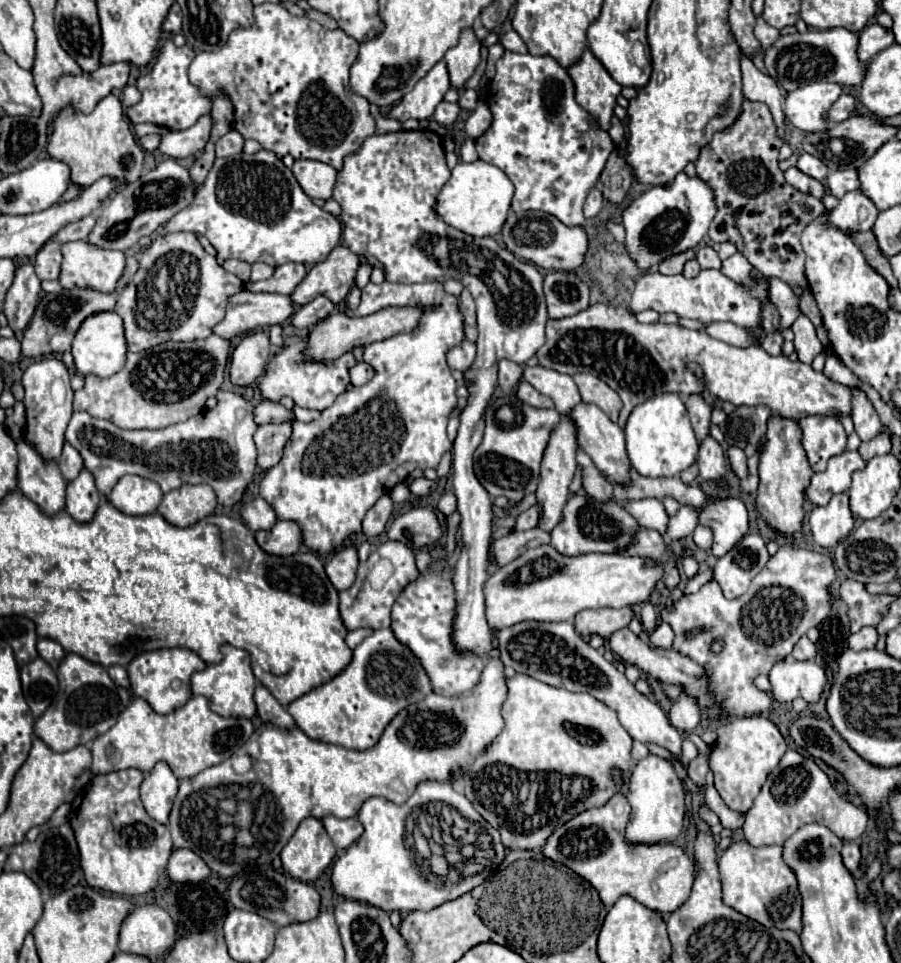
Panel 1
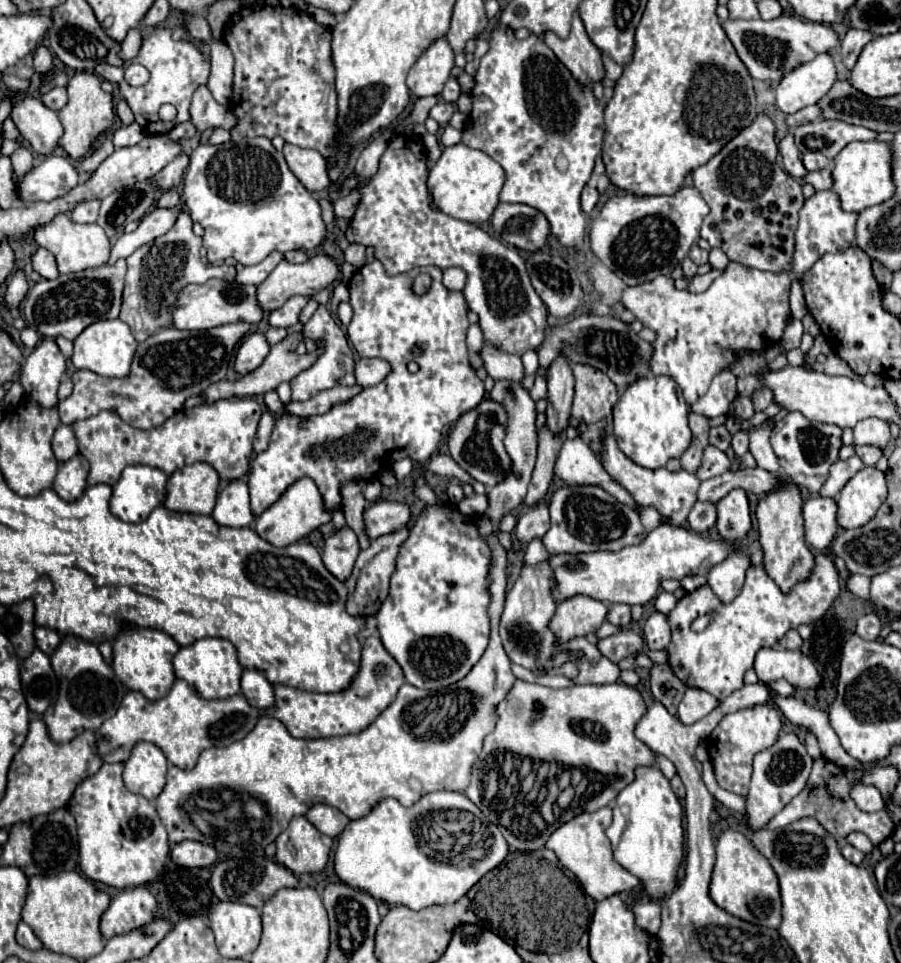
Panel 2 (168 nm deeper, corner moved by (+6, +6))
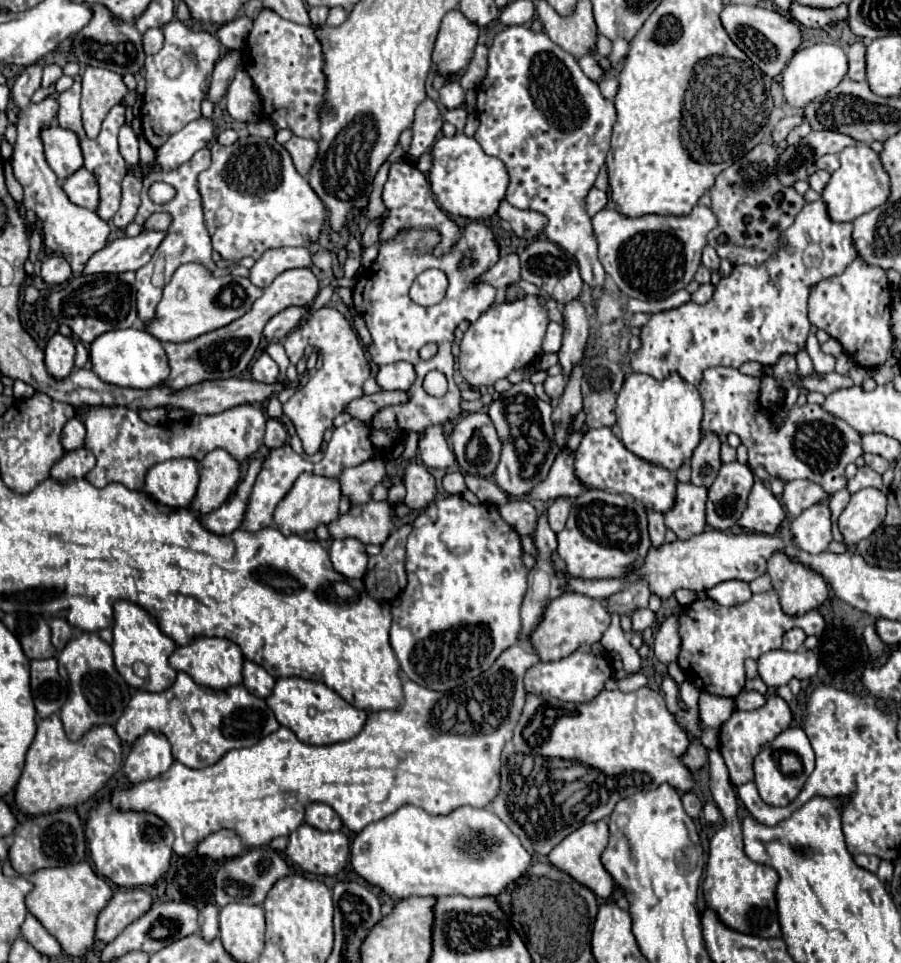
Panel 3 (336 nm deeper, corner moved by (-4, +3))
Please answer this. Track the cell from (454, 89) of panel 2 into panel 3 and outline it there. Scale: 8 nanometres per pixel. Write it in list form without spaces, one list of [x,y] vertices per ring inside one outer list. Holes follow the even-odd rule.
[[[446,83],[440,89],[440,101],[444,103],[446,109],[456,109],[464,105],[464,89],[460,87],[460,83]]]

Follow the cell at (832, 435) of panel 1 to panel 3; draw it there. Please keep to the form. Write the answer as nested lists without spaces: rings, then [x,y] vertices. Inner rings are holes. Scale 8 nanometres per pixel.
[[[730,367],[706,369],[698,391],[704,403],[702,431],[740,435],[748,447],[748,463],[752,469],[764,465],[772,477],[780,477],[782,481],[814,481],[828,495],[846,487],[844,469],[862,455],[862,443],[860,435],[848,423],[842,423],[842,419],[826,415],[820,405],[806,403],[804,407],[794,407],[786,423],[774,429],[770,415],[760,409],[760,403],[778,403],[778,399],[784,399],[784,391],[780,391],[772,377],[748,377]]]

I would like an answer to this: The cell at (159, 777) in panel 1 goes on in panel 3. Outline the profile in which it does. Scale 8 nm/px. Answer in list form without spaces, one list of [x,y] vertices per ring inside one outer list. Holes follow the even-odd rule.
[[[148,731],[132,745],[124,763],[124,775],[130,783],[144,783],[166,773],[172,763],[168,739],[162,733]]]

